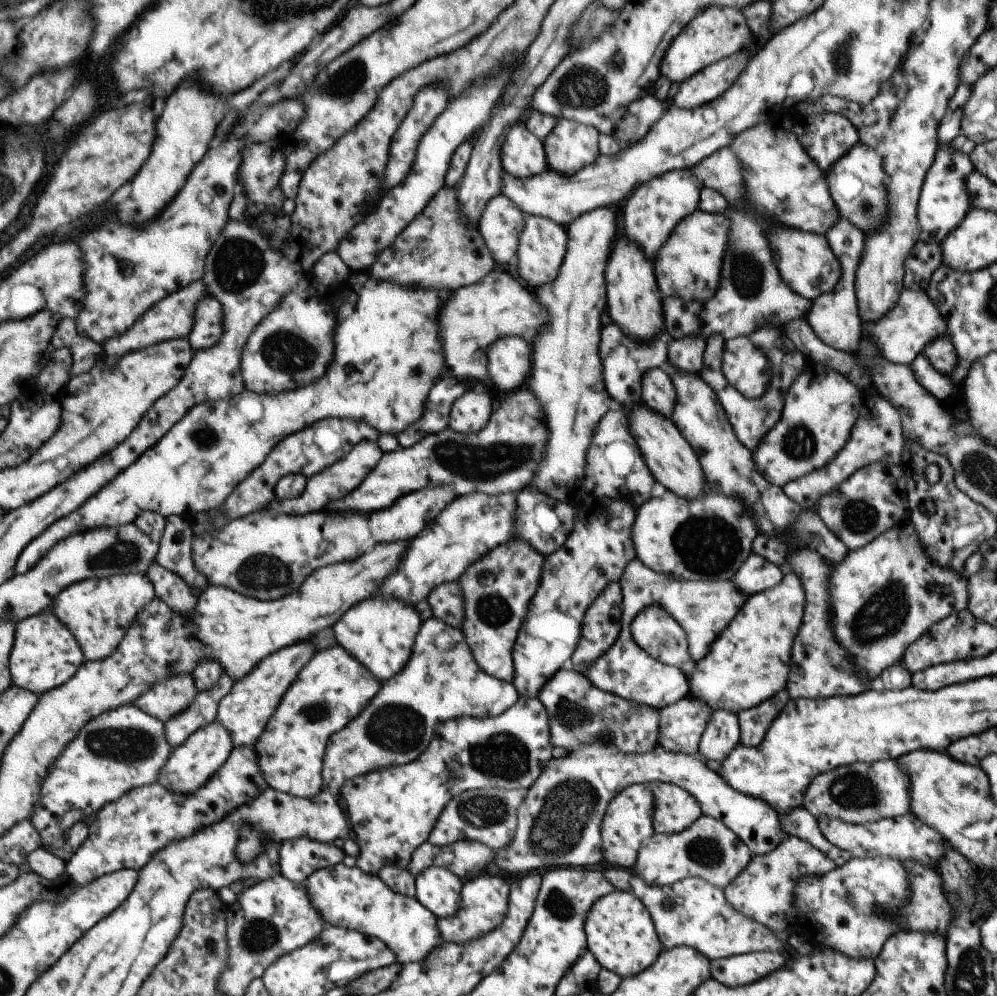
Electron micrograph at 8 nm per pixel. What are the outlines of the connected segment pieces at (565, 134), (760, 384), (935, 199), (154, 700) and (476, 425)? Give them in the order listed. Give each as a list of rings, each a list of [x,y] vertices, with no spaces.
[[[566,118],[558,119],[557,126],[544,142],[549,168],[573,176],[593,164],[599,156],[598,136],[595,126]]]
[[[747,336],[724,340],[720,367],[725,380],[741,396],[760,397],[769,384],[769,362]]]
[[[937,144],[933,162],[927,169],[918,194],[916,217],[919,227],[918,240],[927,244],[940,244],[970,208],[965,180],[973,171],[973,165],[967,154],[951,148],[951,144]]]
[[[180,674],[170,679],[155,683],[147,692],[144,692],[135,702],[148,715],[156,716],[164,723],[173,717],[185,712],[197,698],[199,690],[194,681],[194,676],[190,674]]]
[[[481,388],[467,391],[455,401],[450,427],[463,434],[478,433],[490,423],[493,400]]]

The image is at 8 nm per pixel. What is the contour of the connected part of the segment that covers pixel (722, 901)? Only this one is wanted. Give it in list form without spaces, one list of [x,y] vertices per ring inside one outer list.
[[[632,874],[629,891],[639,896],[638,899],[643,900],[647,908],[651,908],[654,929],[663,949],[688,946],[710,961],[749,952],[779,952],[785,946],[784,942],[775,938],[773,932],[755,920],[733,912],[731,904],[724,897],[724,890],[701,877],[687,877],[671,885],[657,886],[648,885],[642,878]]]

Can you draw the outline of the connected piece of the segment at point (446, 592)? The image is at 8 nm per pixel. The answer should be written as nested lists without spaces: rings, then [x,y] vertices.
[[[460,582],[439,585],[427,598],[433,616],[453,628],[462,629],[466,619],[466,599]]]

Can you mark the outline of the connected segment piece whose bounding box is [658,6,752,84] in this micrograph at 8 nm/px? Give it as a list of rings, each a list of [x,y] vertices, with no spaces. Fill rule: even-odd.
[[[709,7],[685,24],[681,32],[671,40],[659,62],[659,74],[678,84],[711,64],[743,49],[752,32],[745,24],[739,9],[733,7]]]

